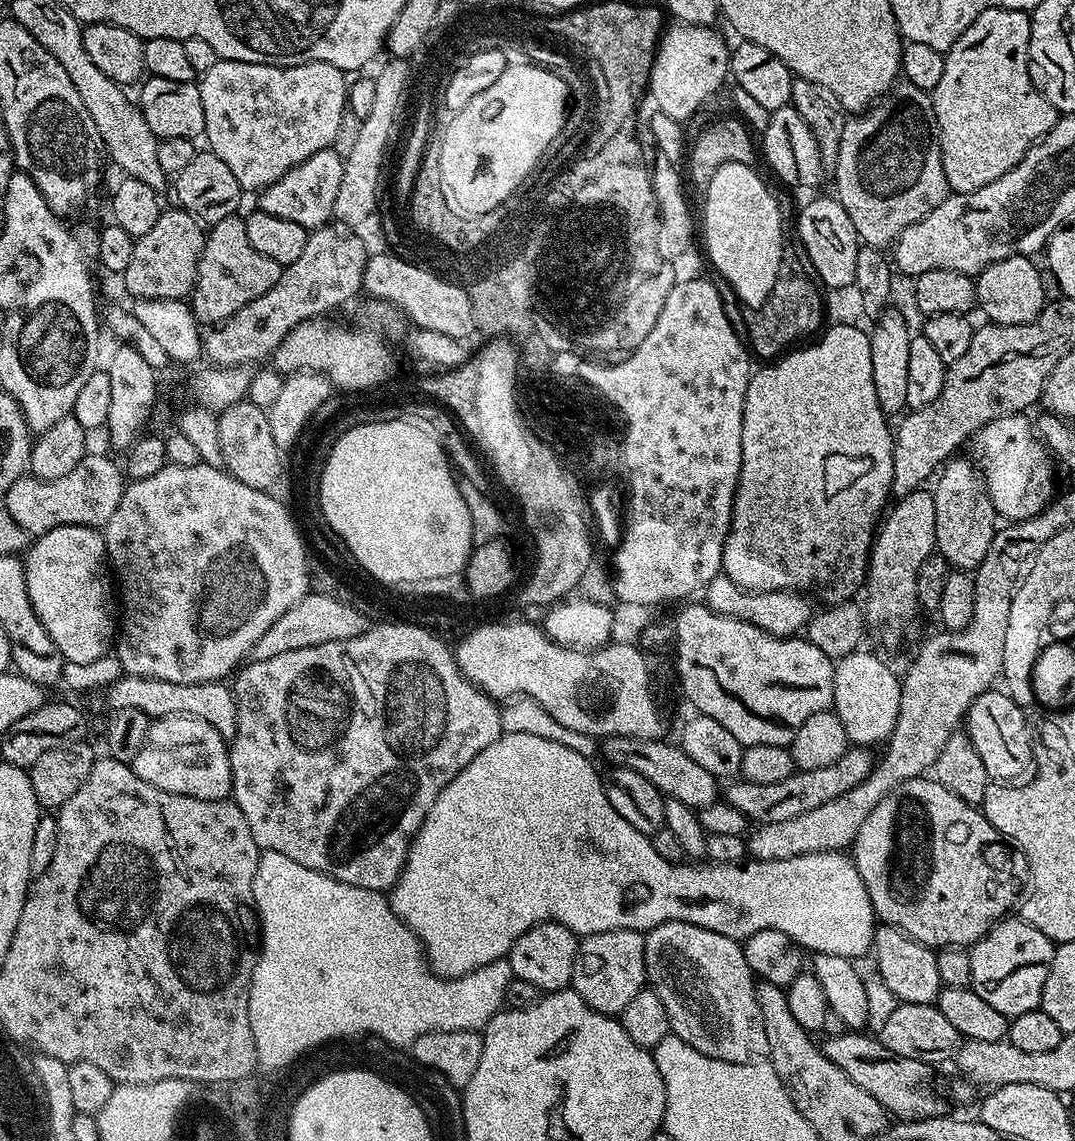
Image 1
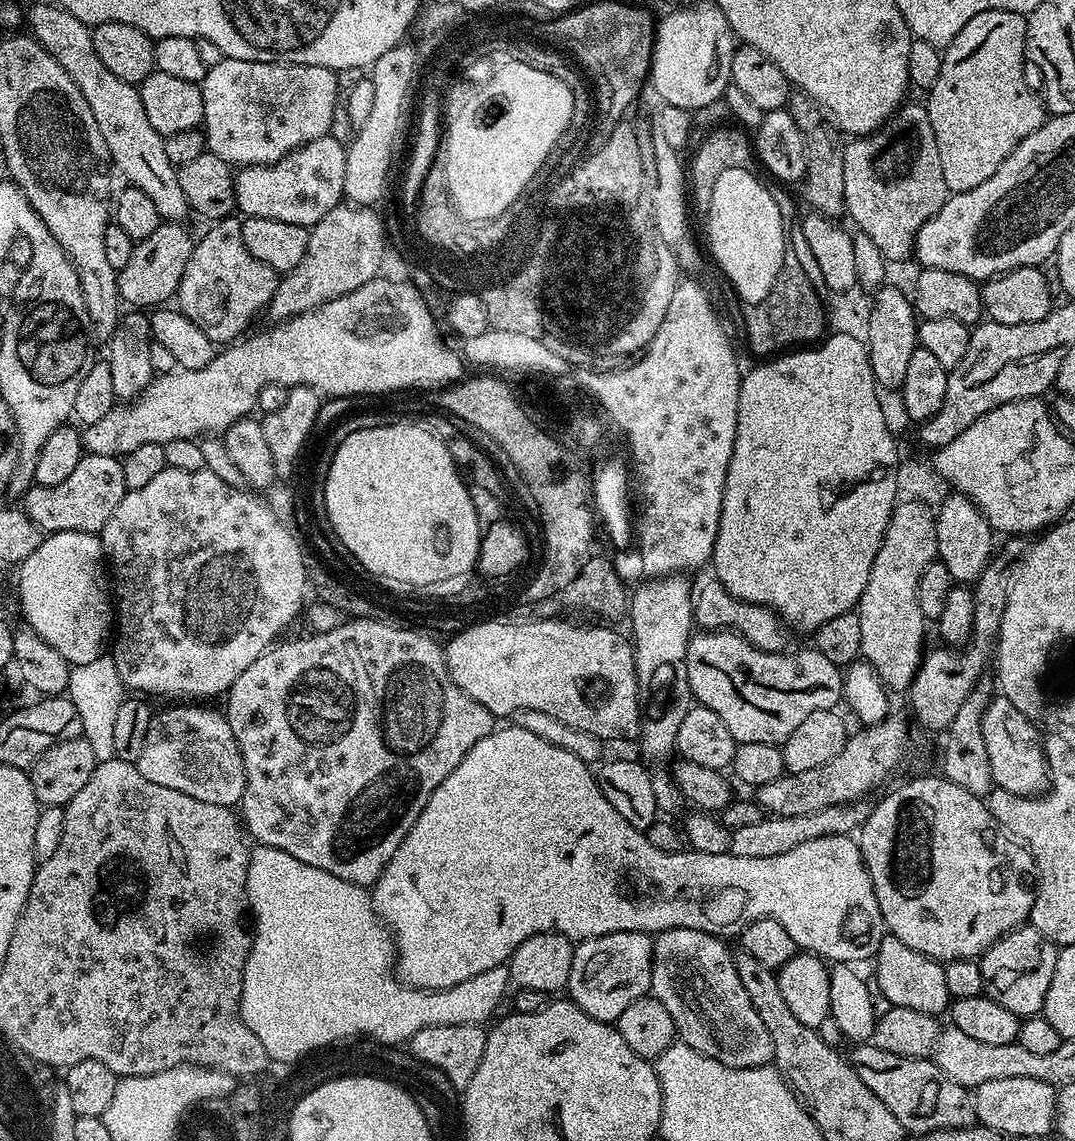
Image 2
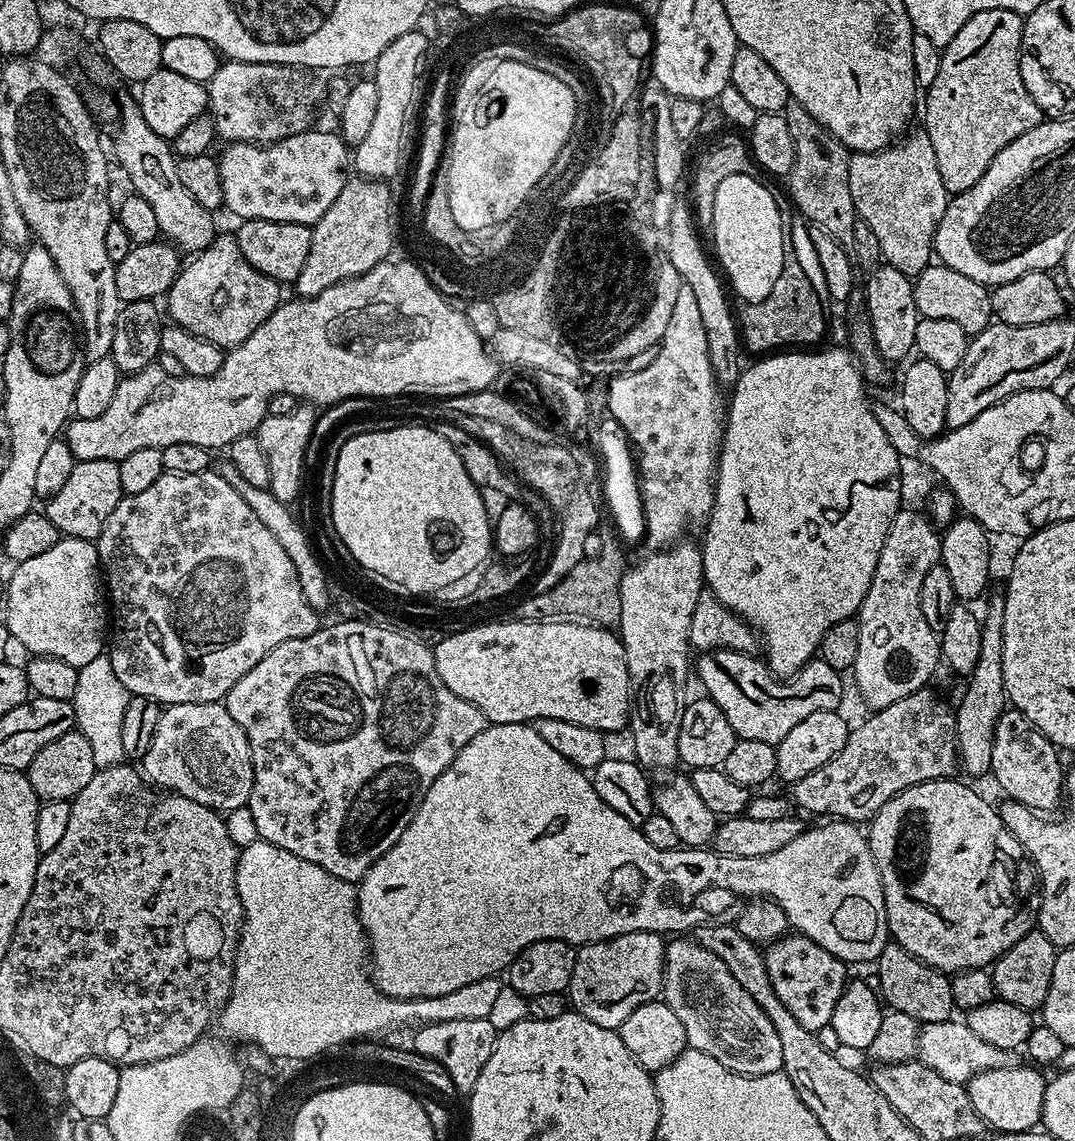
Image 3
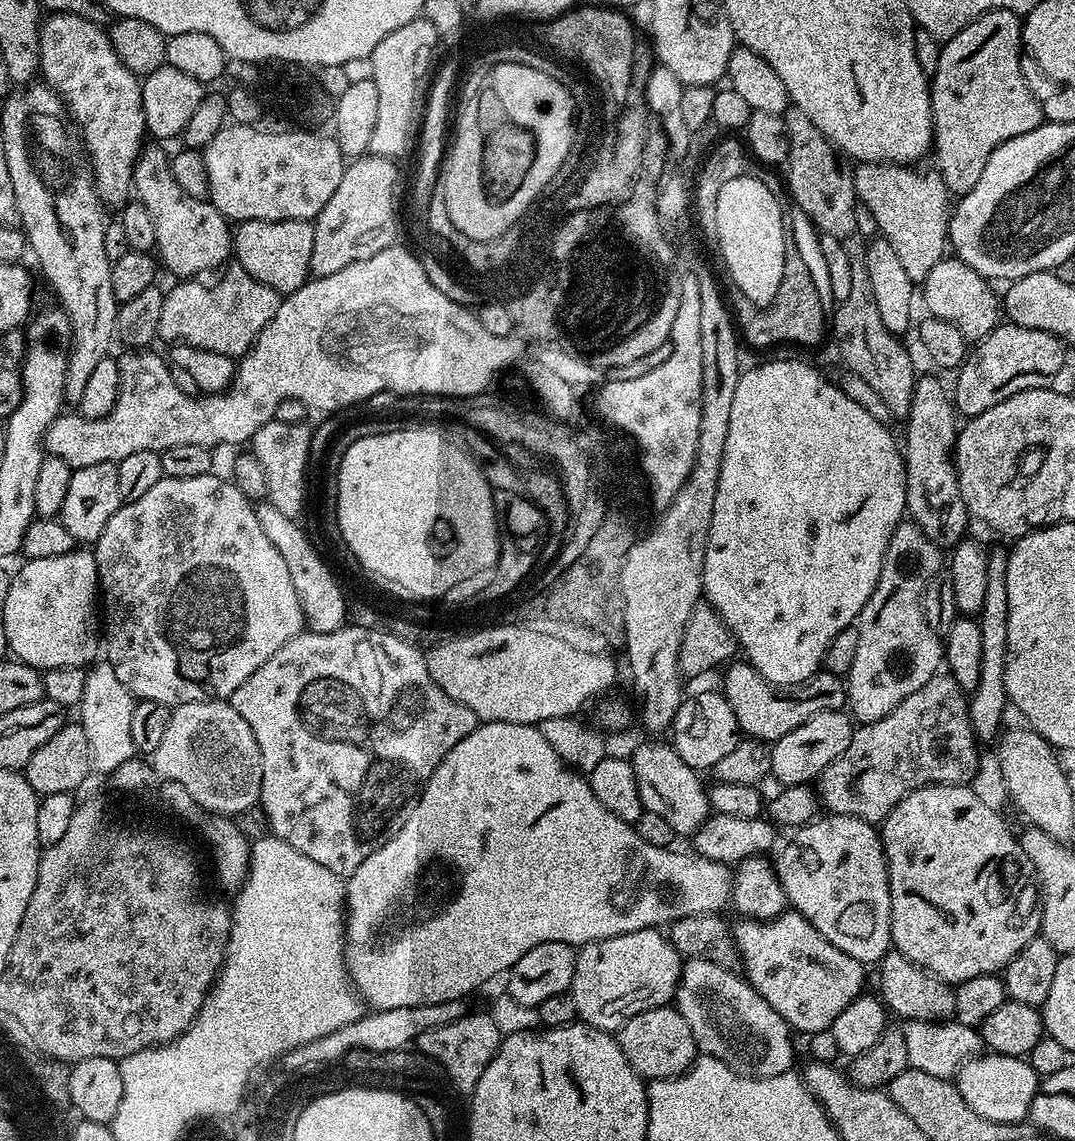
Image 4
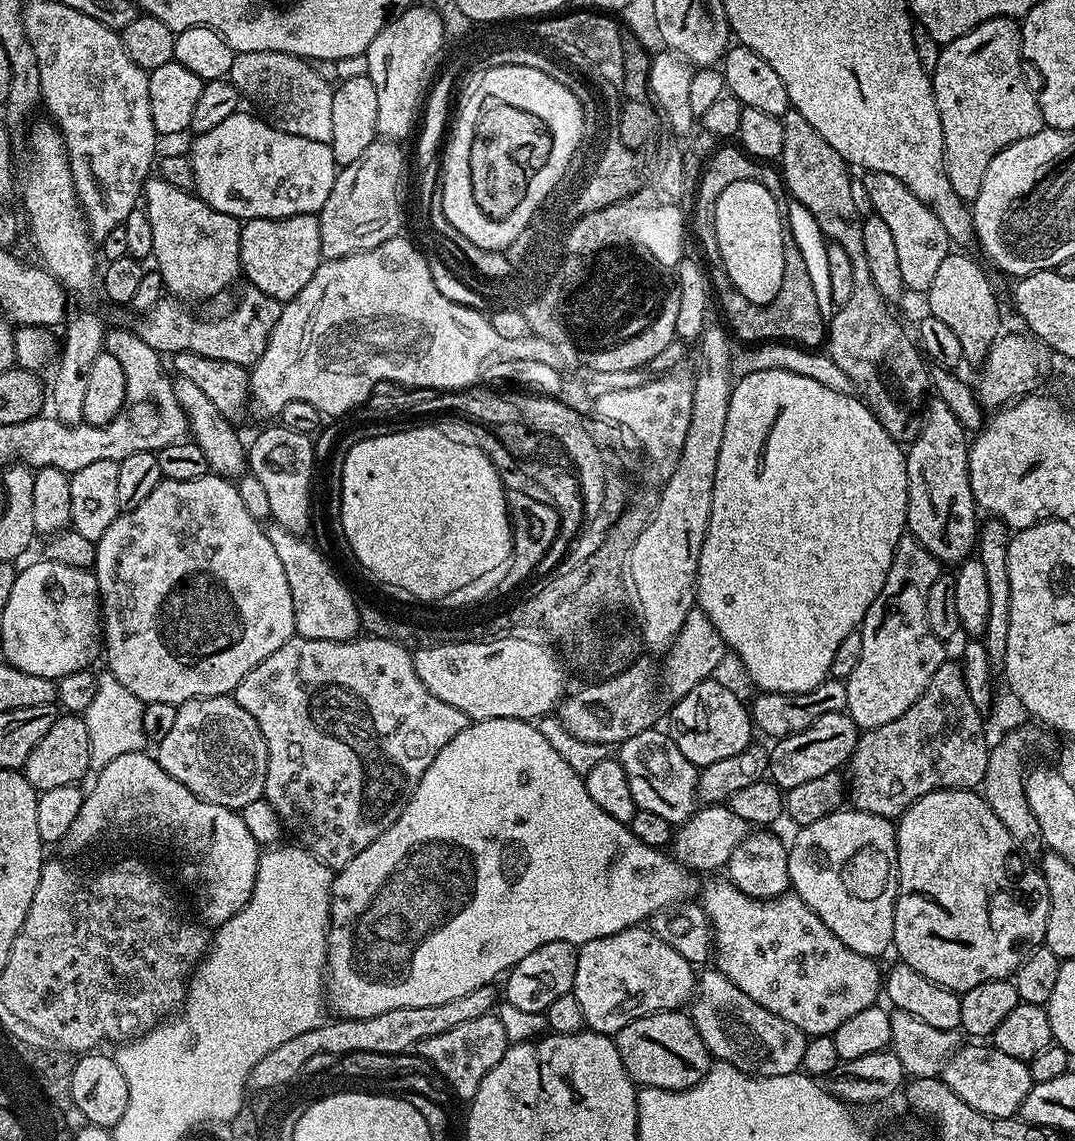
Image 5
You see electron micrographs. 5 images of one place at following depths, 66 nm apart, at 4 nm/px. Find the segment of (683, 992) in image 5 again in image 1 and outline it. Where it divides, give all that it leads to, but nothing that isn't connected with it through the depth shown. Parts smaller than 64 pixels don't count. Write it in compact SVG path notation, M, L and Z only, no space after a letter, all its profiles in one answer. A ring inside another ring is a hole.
M623 928L585 936L579 941L571 987L594 1010L605 1014L620 1013L645 984L644 936L641 933Z

